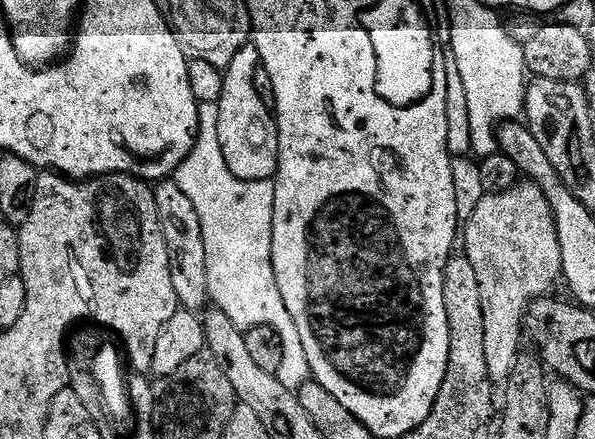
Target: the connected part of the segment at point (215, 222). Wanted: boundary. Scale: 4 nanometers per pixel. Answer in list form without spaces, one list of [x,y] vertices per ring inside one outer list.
[[[217,103],[200,105],[197,141],[191,154],[187,154],[175,173],[179,190],[191,198],[203,226],[209,298],[242,330],[271,326],[279,338],[283,338],[283,362],[279,365],[277,377],[283,386],[296,390],[311,377],[299,329],[295,327],[291,314],[287,314],[287,306],[283,302],[283,294],[279,294],[271,262],[275,183],[273,180],[247,182],[235,178],[223,158],[223,146],[219,146],[218,126]]]

